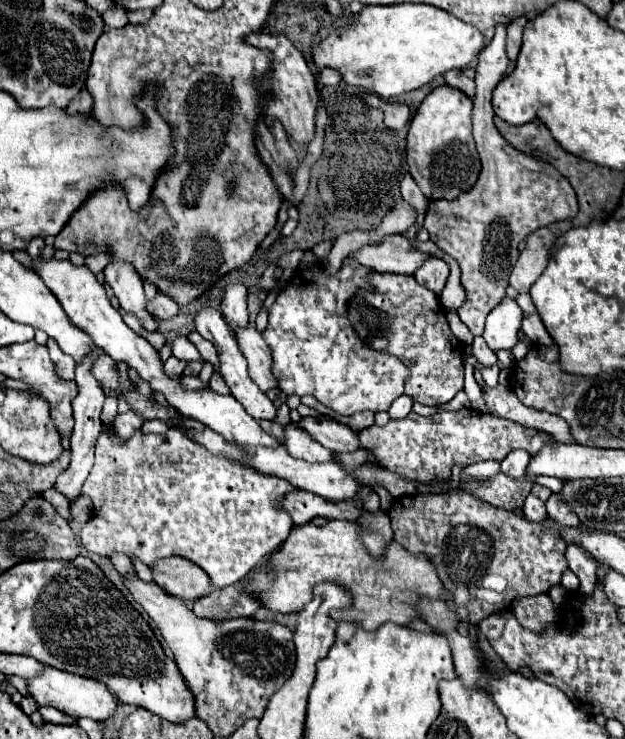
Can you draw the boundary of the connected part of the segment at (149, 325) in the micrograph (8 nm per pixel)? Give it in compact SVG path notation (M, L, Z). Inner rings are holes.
M113 261L105 267L103 273L105 273L105 281L113 289L121 309L127 313L133 313L145 331L157 331L159 323L145 307L143 281L135 273L135 269L131 269L129 265L123 265L121 261Z

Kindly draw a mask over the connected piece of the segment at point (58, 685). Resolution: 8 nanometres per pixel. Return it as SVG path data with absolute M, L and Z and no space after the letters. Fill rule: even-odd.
M47 667L43 671L43 675L35 677L35 681L29 681L29 691L35 697L37 705L51 705L75 719L89 717L95 721L105 721L117 709L117 699L111 695L111 691L101 681L97 681L97 679L93 681L93 679L73 675L67 671L59 671L55 667Z

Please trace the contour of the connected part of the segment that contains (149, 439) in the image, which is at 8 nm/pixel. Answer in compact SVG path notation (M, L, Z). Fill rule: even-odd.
M169 429L163 435L143 435L137 431L125 445L117 443L115 433L101 433L95 451L95 465L83 485L85 495L93 501L93 517L81 529L81 545L97 555L123 551L139 557L145 565L157 559L179 555L197 563L215 587L227 587L241 581L267 553L283 543L293 527L291 517L277 503L293 485L279 477L263 477L243 465L231 465L223 457L211 457L201 445L191 443L181 431Z

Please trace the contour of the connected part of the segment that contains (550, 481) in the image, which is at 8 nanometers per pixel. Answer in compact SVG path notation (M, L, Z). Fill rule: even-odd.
M538 476L534 483L549 488L553 493L559 492L559 489L563 487L563 479L549 476Z

